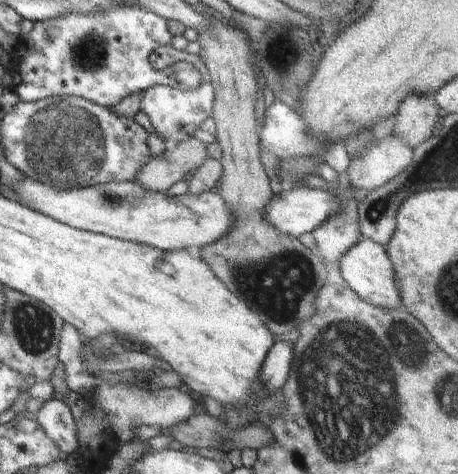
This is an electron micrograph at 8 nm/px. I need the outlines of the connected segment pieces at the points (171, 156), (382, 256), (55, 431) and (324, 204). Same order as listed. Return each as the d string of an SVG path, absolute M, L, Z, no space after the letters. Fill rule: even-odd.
M194 136L171 144L164 156L153 156L139 170L136 180L146 190L166 193L173 184L182 181L188 172L196 171L210 158L208 145Z
M362 237L354 247L348 249L340 257L340 278L360 297L362 300L376 305L377 307L401 308L400 293L401 284L395 283L395 270L389 260L388 246L378 244L370 239Z
M48 399L36 413L44 432L56 443L65 456L79 448L76 425L70 409L63 400Z
M294 186L290 190L283 190L282 194L272 195L272 198L265 204L266 218L268 222L280 232L280 234L290 234L290 236L300 236L305 232L313 230L332 215L337 215L341 209L339 198L331 190L312 190L312 188L302 188Z

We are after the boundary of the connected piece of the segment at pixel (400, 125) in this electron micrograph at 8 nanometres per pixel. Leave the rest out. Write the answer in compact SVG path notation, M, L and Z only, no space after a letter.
M408 93L395 112L394 131L414 148L434 133L438 109L434 93Z

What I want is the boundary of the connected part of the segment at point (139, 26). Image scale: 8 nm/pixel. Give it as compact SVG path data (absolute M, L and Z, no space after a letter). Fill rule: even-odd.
M129 5L104 12L99 10L92 14L76 13L35 21L32 30L23 37L26 50L13 50L9 54L12 71L10 90L17 94L20 101L27 103L46 97L73 96L111 109L128 94L145 91L154 85L168 85L185 91L196 90L201 85L201 72L192 63L178 61L170 67L156 70L148 61L151 52L171 44L173 37L164 17Z

